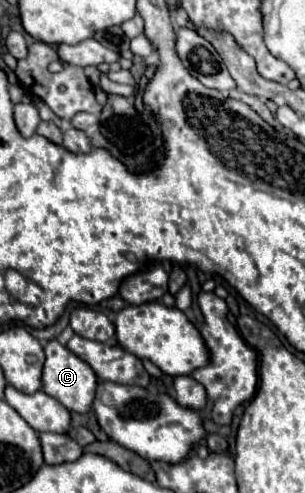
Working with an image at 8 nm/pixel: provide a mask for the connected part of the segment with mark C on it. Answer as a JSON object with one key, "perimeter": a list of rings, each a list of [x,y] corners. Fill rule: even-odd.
{"perimeter":[[[51,339],[43,347],[43,351],[45,351],[45,365],[43,365],[43,377],[41,377],[43,391],[55,397],[69,411],[87,413],[87,409],[93,403],[95,387],[97,387],[97,375],[93,373],[93,369],[85,361],[81,361],[75,353],[65,349],[65,345],[61,345],[57,339]]]}

